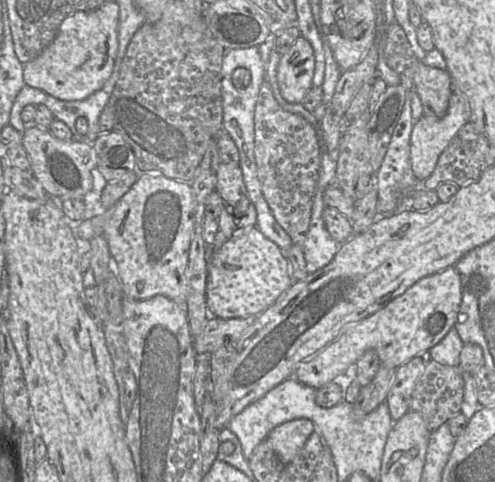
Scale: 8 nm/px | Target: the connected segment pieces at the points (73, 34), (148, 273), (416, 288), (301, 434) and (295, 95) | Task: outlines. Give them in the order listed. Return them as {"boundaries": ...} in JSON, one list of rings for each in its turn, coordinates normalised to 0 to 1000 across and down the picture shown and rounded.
{"boundaries":[[[[214,4],[188,21],[154,23],[123,46],[105,87],[67,124],[46,135],[46,166],[61,180],[131,210],[166,207],[200,187],[222,160],[238,102],[240,12]]],[[[289,357],[226,432],[147,463],[147,483],[152,494],[174,498],[210,488],[224,531],[234,539],[253,614],[269,622],[299,622],[329,612],[372,633],[382,608],[378,552],[392,479],[392,444],[394,415],[384,380],[337,369],[325,357]]],[[[919,552],[855,575],[768,643],[699,678],[651,728],[612,747],[592,782],[640,809],[679,784],[691,784],[701,766],[745,724],[760,728],[772,757],[804,763],[844,734],[867,728],[897,701],[917,678],[931,620],[931,577]]],[[[592,869],[554,888],[537,915],[572,961],[586,961],[634,892],[628,871]]],[[[604,75],[576,108],[560,141],[562,178],[570,199],[588,214],[608,214],[632,178],[636,114],[626,87]]]]}

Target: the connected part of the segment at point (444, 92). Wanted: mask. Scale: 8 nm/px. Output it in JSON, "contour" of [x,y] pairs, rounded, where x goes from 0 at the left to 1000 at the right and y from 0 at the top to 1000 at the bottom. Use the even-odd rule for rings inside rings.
{"contour":[[[846,127],[836,151],[836,189],[851,205],[857,239],[891,245],[915,193],[909,151]]]}

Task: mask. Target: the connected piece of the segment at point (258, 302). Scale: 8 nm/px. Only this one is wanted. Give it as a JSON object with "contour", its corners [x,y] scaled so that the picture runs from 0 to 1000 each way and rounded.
{"contour":[[[515,469],[479,494],[461,496],[422,539],[416,587],[418,639],[422,651],[438,660],[519,658],[560,627],[590,589],[578,525]]]}

